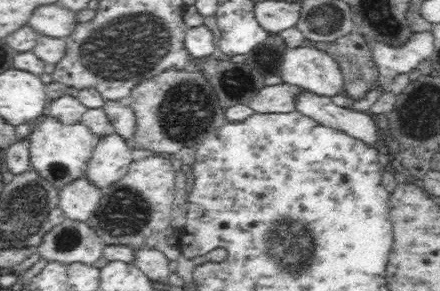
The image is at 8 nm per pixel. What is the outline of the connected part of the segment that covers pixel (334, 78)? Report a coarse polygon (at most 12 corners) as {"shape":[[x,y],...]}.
{"shape":[[315,46],[287,48],[279,75],[323,97],[344,94],[339,63]]}

